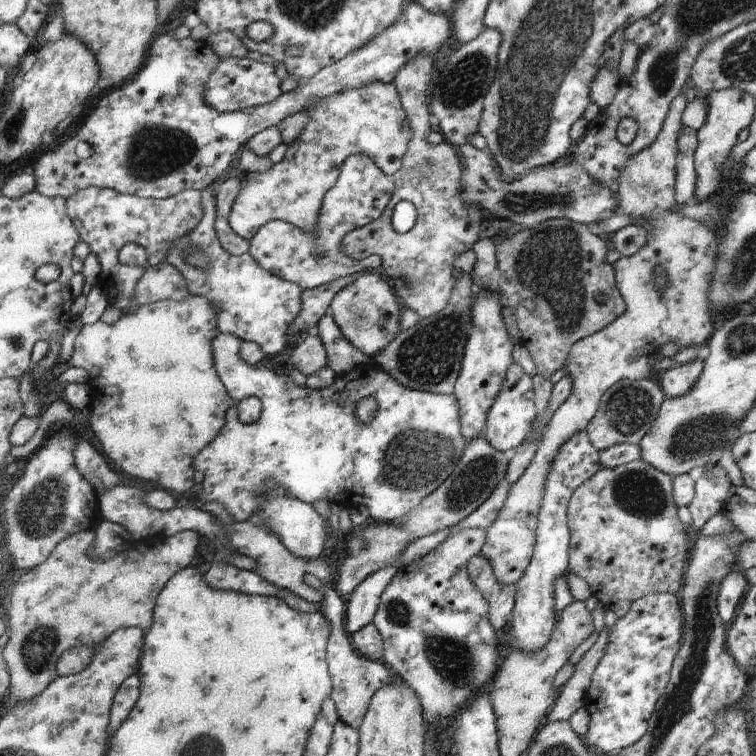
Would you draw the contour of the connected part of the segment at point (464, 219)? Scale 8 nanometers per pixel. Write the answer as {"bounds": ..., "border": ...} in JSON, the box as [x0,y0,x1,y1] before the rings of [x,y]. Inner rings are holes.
{"bounds":[340,54,483,319],"border":[[[418,54],[414,60],[404,64],[392,84],[398,91],[400,104],[404,108],[412,130],[412,140],[404,155],[402,168],[389,178],[396,190],[382,216],[370,224],[356,228],[342,238],[340,244],[346,256],[365,259],[379,255],[382,268],[393,284],[394,291],[403,308],[414,310],[422,319],[438,314],[448,304],[452,288],[460,278],[454,260],[472,250],[478,242],[483,216],[479,207],[470,206],[462,200],[462,164],[457,147],[444,140],[434,146],[426,139],[430,131],[428,96],[435,81],[432,56]],[[408,201],[417,210],[416,224],[406,233],[398,233],[391,222],[392,211],[398,202]]]}

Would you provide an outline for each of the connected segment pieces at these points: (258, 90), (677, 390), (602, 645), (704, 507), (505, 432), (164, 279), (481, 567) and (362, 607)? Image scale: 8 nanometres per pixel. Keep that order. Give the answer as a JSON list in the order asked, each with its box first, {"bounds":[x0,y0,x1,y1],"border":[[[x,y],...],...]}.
[{"bounds":[204,57,283,113],"border":[[[247,57],[224,58],[220,59],[216,70],[206,80],[204,96],[208,106],[221,113],[229,113],[270,104],[283,93],[280,85],[281,80],[276,76],[275,65]]]},{"bounds":[657,358,705,398],"border":[[[695,358],[688,361],[688,364],[682,366],[674,366],[657,375],[657,381],[662,387],[667,398],[678,398],[690,392],[696,384],[696,380],[700,378],[705,362],[702,358]]]},{"bounds":[546,627,609,721],"border":[[[604,627],[598,640],[586,651],[582,660],[575,666],[573,675],[563,685],[554,707],[549,710],[546,720],[570,721],[570,716],[580,708],[585,708],[585,700],[594,670],[604,656],[609,629]]]},{"bounds":[688,464,731,530],"border":[[[718,464],[695,482],[694,500],[688,505],[688,510],[694,530],[701,530],[712,516],[720,513],[724,500],[728,498],[731,482],[728,472]]]},{"bounds":[482,361,537,454],"border":[[[512,361],[506,372],[502,390],[492,404],[491,410],[488,411],[486,426],[482,428],[482,436],[486,442],[505,454],[510,454],[513,449],[522,444],[537,415],[534,396],[532,377],[528,376],[516,361]]]},{"bounds":[130,262,192,306],"border":[[[166,262],[146,267],[134,290],[130,306],[147,305],[165,300],[184,302],[192,298],[178,269]]]},{"bounds":[466,556,516,629],"border":[[[472,556],[466,564],[470,582],[482,594],[488,606],[488,618],[495,629],[506,626],[513,612],[516,586],[502,586],[484,556]]]},{"bounds":[343,566,397,635],"border":[[[386,566],[374,574],[370,574],[356,587],[356,590],[345,598],[346,612],[344,614],[343,630],[349,635],[356,634],[364,626],[373,622],[380,598],[386,586],[392,582],[397,568]]]}]

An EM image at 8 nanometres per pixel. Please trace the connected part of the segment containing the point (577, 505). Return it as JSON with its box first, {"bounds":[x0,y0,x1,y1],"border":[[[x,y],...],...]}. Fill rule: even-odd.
{"bounds":[567,459,690,619],"border":[[[642,459],[614,468],[601,467],[594,476],[574,490],[567,515],[571,534],[569,572],[586,582],[591,596],[603,604],[606,611],[612,610],[619,619],[630,612],[632,602],[643,596],[652,593],[680,593],[690,550],[685,528],[678,518],[673,482],[669,474]]]}

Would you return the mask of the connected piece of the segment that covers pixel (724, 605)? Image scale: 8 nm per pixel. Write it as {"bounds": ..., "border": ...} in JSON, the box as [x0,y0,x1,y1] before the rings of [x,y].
{"bounds":[717,568,746,622],"border":[[[739,568],[730,572],[718,591],[717,609],[723,622],[732,622],[734,620],[740,604],[744,598],[746,590],[746,579],[743,571]]]}

